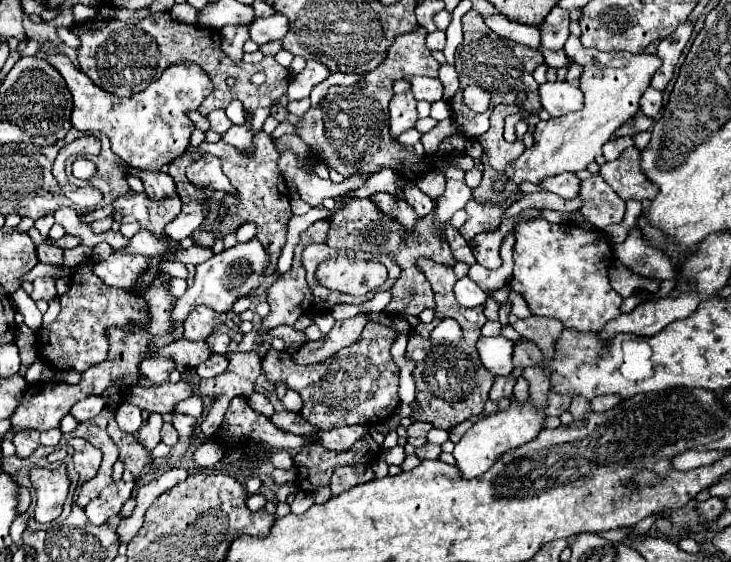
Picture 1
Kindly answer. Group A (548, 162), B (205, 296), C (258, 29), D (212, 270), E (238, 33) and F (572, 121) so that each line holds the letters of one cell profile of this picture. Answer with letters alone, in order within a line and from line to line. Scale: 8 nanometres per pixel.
A F
B D
C
E

